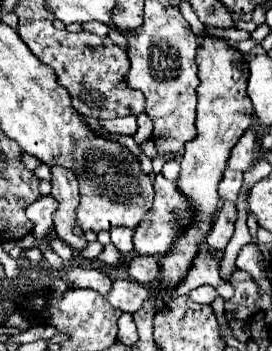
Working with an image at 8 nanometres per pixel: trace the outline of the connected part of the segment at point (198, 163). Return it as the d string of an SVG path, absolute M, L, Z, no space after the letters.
M202 34L198 38L196 62L200 70L198 118L196 118L198 136L186 142L186 152L180 162L182 172L178 178L178 188L182 188L184 196L190 200L196 212L196 222L174 242L174 248L166 256L162 256L162 284L154 290L162 298L168 298L172 288L178 282L182 282L182 278L188 274L192 258L198 252L198 244L208 236L212 226L210 218L216 214L216 210L222 204L222 198L218 196L218 182L226 168L230 150L252 124L252 102L246 94L246 84L250 74L246 56L234 46L230 46L226 40L210 34Z

